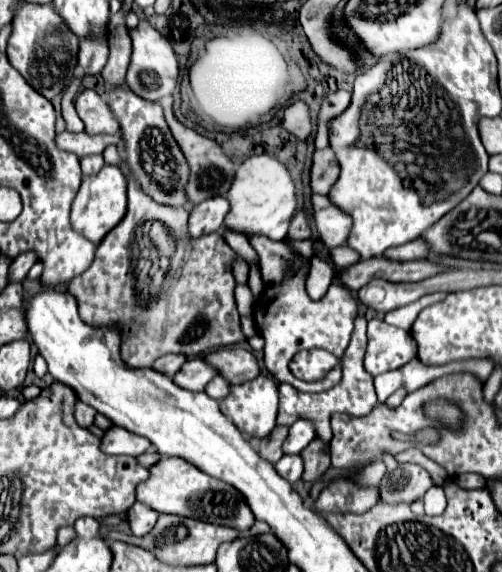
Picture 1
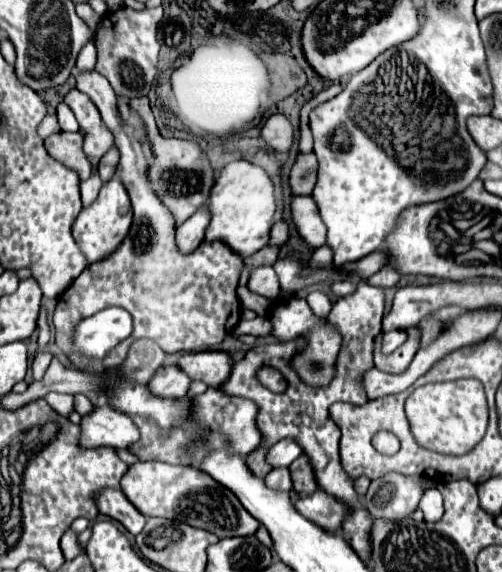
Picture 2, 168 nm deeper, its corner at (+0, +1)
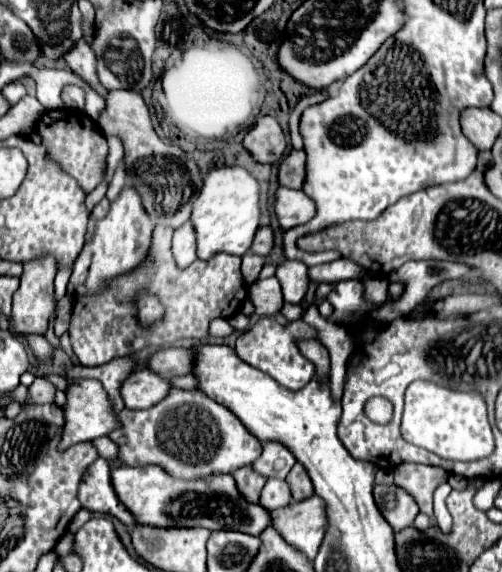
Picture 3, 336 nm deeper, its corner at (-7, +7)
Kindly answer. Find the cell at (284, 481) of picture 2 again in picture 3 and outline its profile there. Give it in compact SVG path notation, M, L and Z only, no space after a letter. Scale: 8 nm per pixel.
M267 480L261 490L259 504L263 504L265 510L275 510L275 508L283 508L287 502L291 502L291 492L287 488L287 482L285 480Z

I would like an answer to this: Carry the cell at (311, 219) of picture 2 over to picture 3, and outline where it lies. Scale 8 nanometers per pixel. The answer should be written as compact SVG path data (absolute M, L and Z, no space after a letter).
M277 188L275 192L275 216L283 230L295 224L305 224L315 214L313 200L303 190Z

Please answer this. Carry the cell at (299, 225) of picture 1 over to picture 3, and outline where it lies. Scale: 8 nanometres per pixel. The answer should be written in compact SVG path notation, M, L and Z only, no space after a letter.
M263 226L257 230L253 244L251 244L251 252L259 254L259 256L267 256L273 248L273 230L271 226Z

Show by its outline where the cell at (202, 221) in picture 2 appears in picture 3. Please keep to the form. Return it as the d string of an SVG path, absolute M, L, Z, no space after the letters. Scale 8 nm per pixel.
M185 222L173 234L173 256L179 268L187 268L191 262L197 260L195 256L195 232L191 232L191 222Z

